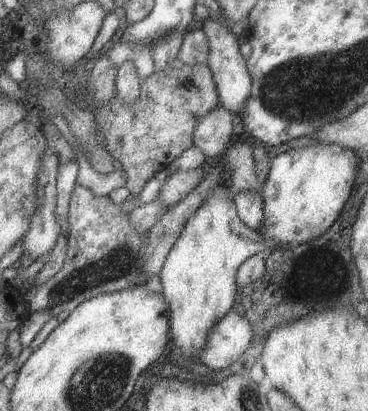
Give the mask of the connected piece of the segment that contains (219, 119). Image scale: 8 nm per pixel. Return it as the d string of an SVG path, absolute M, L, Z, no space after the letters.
M215 105L209 112L203 113L194 131L192 132L192 141L205 156L208 158L210 164L215 163L220 154L231 144L229 138L231 138L231 130L233 130L233 116L232 112L227 110L223 105Z

